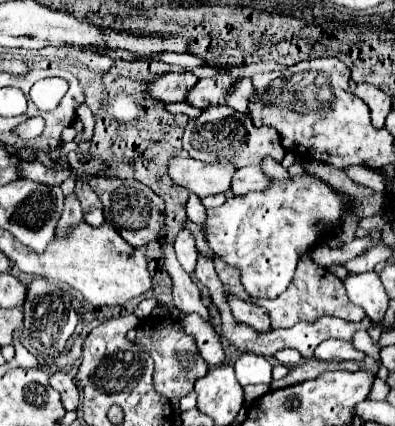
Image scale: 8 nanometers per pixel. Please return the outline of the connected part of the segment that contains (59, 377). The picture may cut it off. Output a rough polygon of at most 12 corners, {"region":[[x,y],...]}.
{"region":[[55,372],[51,386],[65,410],[79,408],[79,388],[69,372]]}

